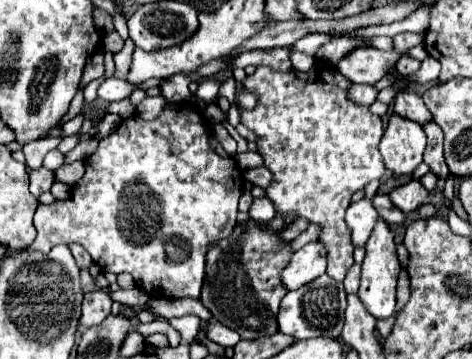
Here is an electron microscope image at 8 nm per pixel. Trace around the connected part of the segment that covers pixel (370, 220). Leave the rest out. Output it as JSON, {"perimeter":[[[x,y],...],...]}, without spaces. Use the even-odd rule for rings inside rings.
{"perimeter":[[[359,200],[347,208],[345,222],[351,230],[351,240],[357,248],[365,248],[377,220],[379,220],[379,214],[375,212],[371,200]]]}

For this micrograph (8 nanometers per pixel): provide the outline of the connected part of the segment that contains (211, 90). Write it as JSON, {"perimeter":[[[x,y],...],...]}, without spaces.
{"perimeter":[[[207,78],[207,80],[199,82],[199,88],[197,88],[195,96],[197,96],[199,100],[211,102],[211,100],[217,96],[217,92],[219,92],[219,86],[221,86],[219,78]]]}

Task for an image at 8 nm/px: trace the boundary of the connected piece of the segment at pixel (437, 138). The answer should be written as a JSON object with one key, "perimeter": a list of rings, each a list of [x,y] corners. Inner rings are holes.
{"perimeter":[[[435,120],[423,124],[423,128],[427,134],[427,148],[425,148],[423,160],[431,166],[431,172],[435,172],[441,178],[447,178],[449,168],[447,168],[445,156],[443,156],[443,130]]]}

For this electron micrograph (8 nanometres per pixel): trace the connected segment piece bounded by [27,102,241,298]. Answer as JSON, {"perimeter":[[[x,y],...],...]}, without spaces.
{"perimeter":[[[167,102],[155,120],[127,118],[121,126],[99,140],[97,150],[85,160],[85,174],[73,186],[69,200],[39,204],[35,212],[37,238],[27,252],[49,252],[57,244],[81,244],[93,262],[113,274],[129,272],[135,284],[151,296],[199,298],[209,244],[227,238],[237,224],[241,174],[235,160],[221,158],[209,144],[209,126],[193,104]]]}

